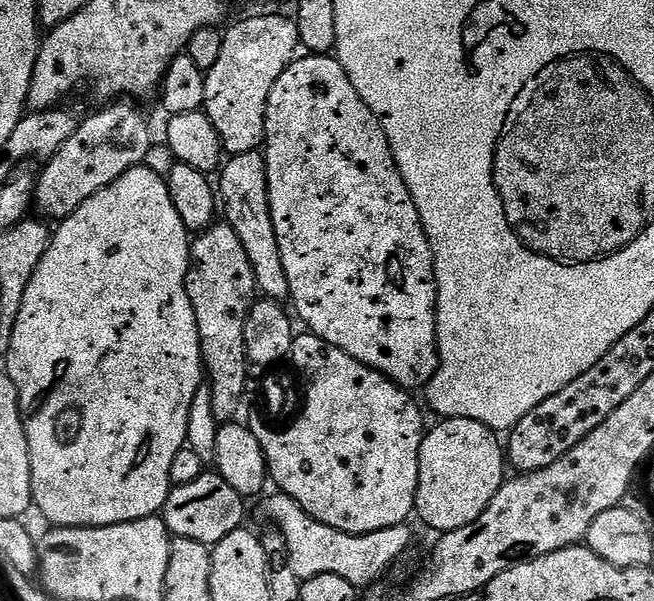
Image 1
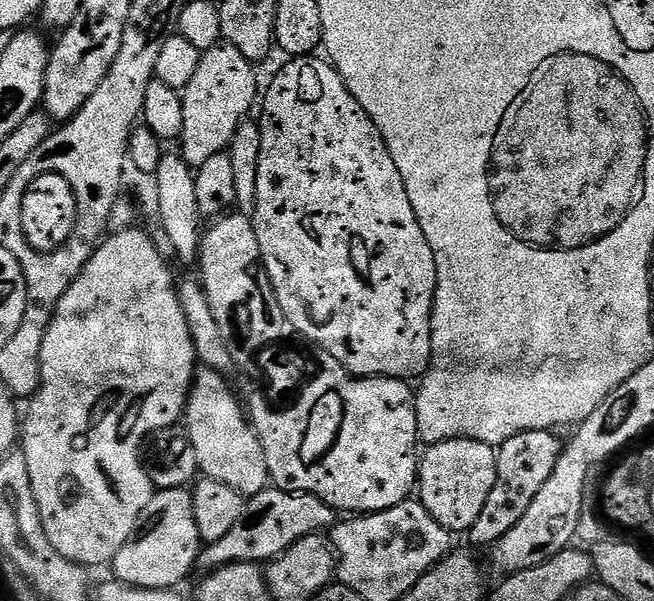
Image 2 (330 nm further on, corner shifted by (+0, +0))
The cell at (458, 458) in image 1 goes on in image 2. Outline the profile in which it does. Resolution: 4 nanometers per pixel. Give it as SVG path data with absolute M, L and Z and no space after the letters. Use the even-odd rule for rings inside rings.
M443 440L425 447L418 460L418 499L449 533L467 533L474 526L496 477L496 448L477 440Z

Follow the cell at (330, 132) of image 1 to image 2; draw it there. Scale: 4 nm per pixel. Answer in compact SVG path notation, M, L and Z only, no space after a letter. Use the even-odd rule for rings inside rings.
M315 55L297 56L287 61L288 65L277 74L272 80L272 85L268 88L268 93L263 93L262 104L264 100L264 113L258 116L260 125L260 133L262 134L262 154L258 158L258 194L256 195L256 208L250 214L250 219L254 230L258 234L258 246L260 247L260 259L264 262L264 268L268 271L268 277L272 283L274 294L278 298L278 306L282 306L284 311L284 319L289 325L292 324L305 336L308 340L313 340L317 344L320 352L329 352L346 371L352 373L353 376L389 376L395 380L411 381L412 376L415 378L423 377L428 371L428 366L432 362L432 303L436 297L436 263L434 262L434 254L430 250L430 242L426 242L426 234L422 234L422 226L418 226L418 218L414 214L414 206L410 206L410 197L406 195L406 182L402 182L402 174L398 174L398 166L394 166L394 158L390 158L390 150L386 146L386 142L382 138L382 134L378 130L378 126L374 126L374 122L370 118L370 114L366 114L366 110L362 110L362 106L358 106L358 102L354 98L354 94L350 94L350 90L346 90L346 82L342 82L342 78L336 69L332 67L327 59L321 58L316 60Z

